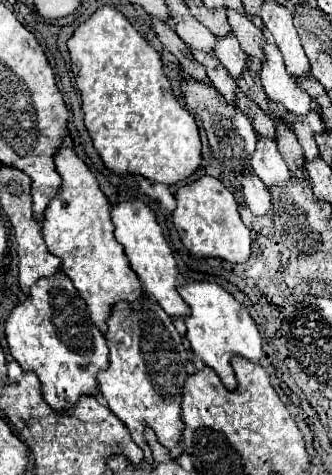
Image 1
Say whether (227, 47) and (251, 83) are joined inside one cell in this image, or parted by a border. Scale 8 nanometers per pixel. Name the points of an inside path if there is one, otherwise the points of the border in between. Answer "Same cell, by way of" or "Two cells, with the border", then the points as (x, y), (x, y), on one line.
Two cells, with the border (236, 79), (239, 79), (242, 75), (244, 75), (244, 73), (246, 73), (248, 68), (248, 56)

